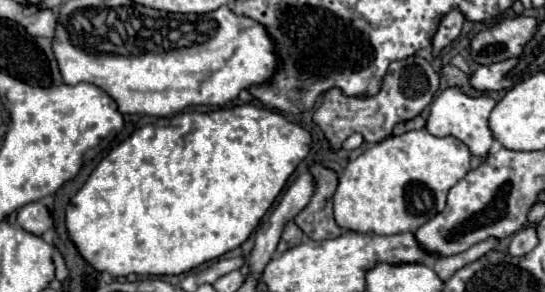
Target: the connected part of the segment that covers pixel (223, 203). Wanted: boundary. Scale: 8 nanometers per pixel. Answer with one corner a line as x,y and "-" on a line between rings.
239,104
233,108
219,108
213,112
181,112
173,118
169,118
167,126
155,126
147,124
133,132
125,142
121,142
117,148
113,148
93,170
93,174
87,178
87,182
81,186
81,190
71,198
67,206
67,230
69,238
75,242
79,248
81,256
97,270
97,272
109,272
111,276
127,276
127,274
139,274
139,276
173,276
173,274
183,274
193,268
197,268
203,262
215,260
223,256
229,250
239,248
251,232
257,228
265,212
273,206
275,198
283,190
285,182
289,176
295,172
301,160
307,158
307,154
313,148
313,138
311,134
295,124
289,122
285,116
265,110
255,104

